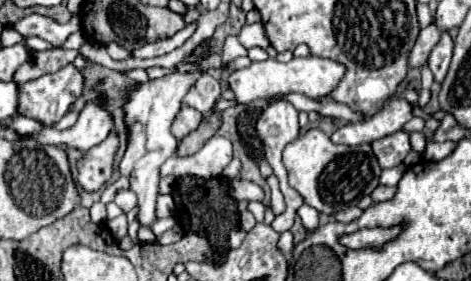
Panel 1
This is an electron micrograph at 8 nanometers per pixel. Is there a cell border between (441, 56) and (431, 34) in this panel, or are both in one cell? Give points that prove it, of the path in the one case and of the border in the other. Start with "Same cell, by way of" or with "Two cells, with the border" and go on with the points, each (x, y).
Two cells, with the border (427, 66), (429, 56), (431, 55), (433, 48), (439, 43), (439, 40), (441, 39), (442, 31)

